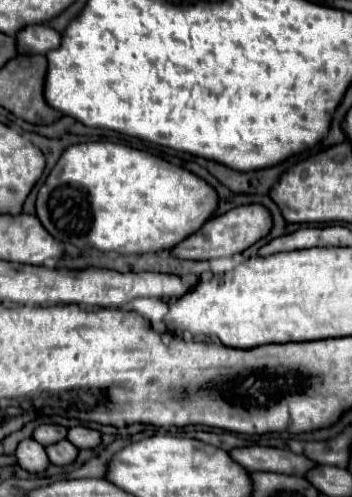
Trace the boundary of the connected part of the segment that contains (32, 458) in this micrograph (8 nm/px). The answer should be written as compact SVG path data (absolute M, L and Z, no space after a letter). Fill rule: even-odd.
M25 439L17 447L17 461L29 473L43 473L49 467L49 457L45 447L35 443L35 439Z

